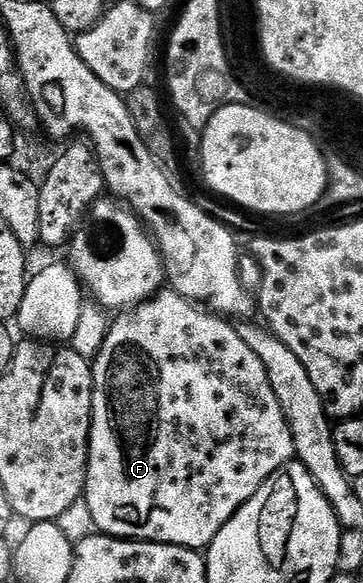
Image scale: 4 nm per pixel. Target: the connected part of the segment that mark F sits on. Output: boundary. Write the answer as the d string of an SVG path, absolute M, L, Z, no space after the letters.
M171 291L157 292L155 297L148 298L131 311L124 311L120 317L108 326L106 343L102 343L102 351L91 362L94 391L92 392L92 430L88 440L88 479L86 482L86 513L99 532L110 537L123 537L130 541L153 541L163 545L181 545L197 551L207 550L208 545L222 531L222 527L239 511L288 461L296 456L294 439L290 435L290 427L286 423L286 415L282 415L282 407L278 407L278 395L274 395L274 387L270 387L270 375L266 375L266 367L262 367L262 359L246 347L242 335L238 335L236 325L231 320L217 315L195 301L187 301Z

